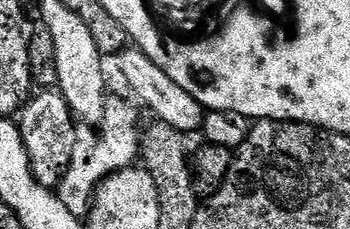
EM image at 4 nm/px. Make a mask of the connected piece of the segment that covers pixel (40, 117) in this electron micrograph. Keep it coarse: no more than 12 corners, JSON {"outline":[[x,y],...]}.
{"outline":[[60,91],[33,95],[20,137],[43,188],[77,155],[77,125]]}

